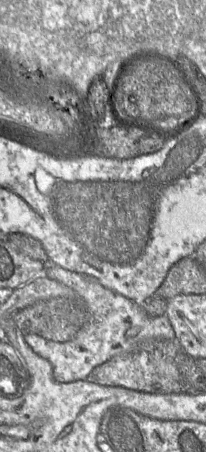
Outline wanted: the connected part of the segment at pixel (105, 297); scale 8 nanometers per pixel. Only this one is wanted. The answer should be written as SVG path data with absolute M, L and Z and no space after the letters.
M50 263L46 264L44 277L71 288L89 310L87 323L69 341L56 342L36 334L23 335L26 344L51 363L53 377L59 383L85 380L95 367L116 355L142 350L159 341L175 340L175 333L166 314L149 316L141 305L104 287L92 276Z

